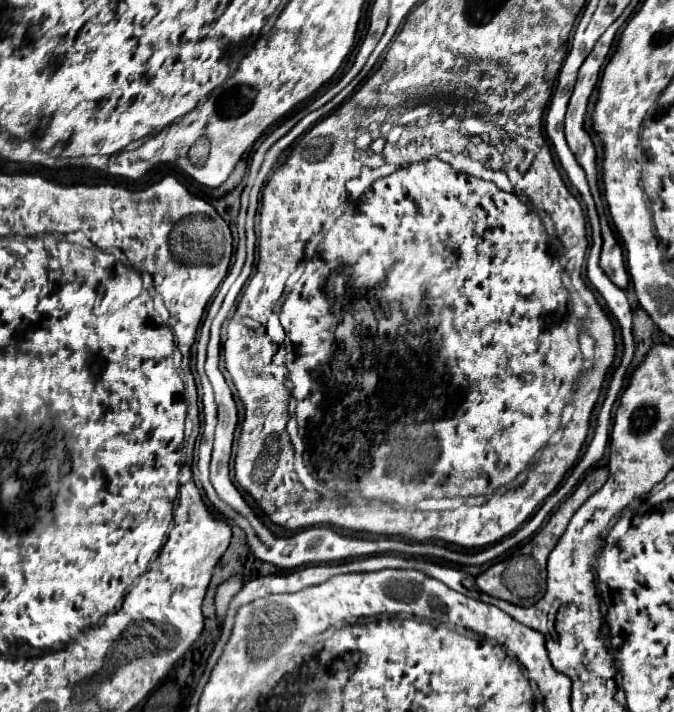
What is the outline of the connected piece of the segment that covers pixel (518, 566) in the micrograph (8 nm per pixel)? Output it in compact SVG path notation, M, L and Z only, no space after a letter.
M600 467L600 469L590 471L590 473L582 479L580 487L576 487L576 491L554 511L554 515L548 519L548 523L542 527L542 531L538 531L528 543L524 543L522 549L514 551L510 557L502 559L502 561L490 565L484 573L480 573L480 575L476 577L478 589L484 591L484 593L488 593L488 595L492 595L492 597L498 597L498 599L504 599L504 601L508 601L508 603L514 603L514 605L518 605L518 607L530 607L530 605L534 605L534 603L544 595L544 591L546 591L546 557L548 557L548 553L552 551L552 547L556 545L556 541L558 541L560 535L564 533L564 529L566 529L572 513L574 513L592 493L596 493L596 491L604 485L606 479L608 479L608 469L606 469L606 467Z

